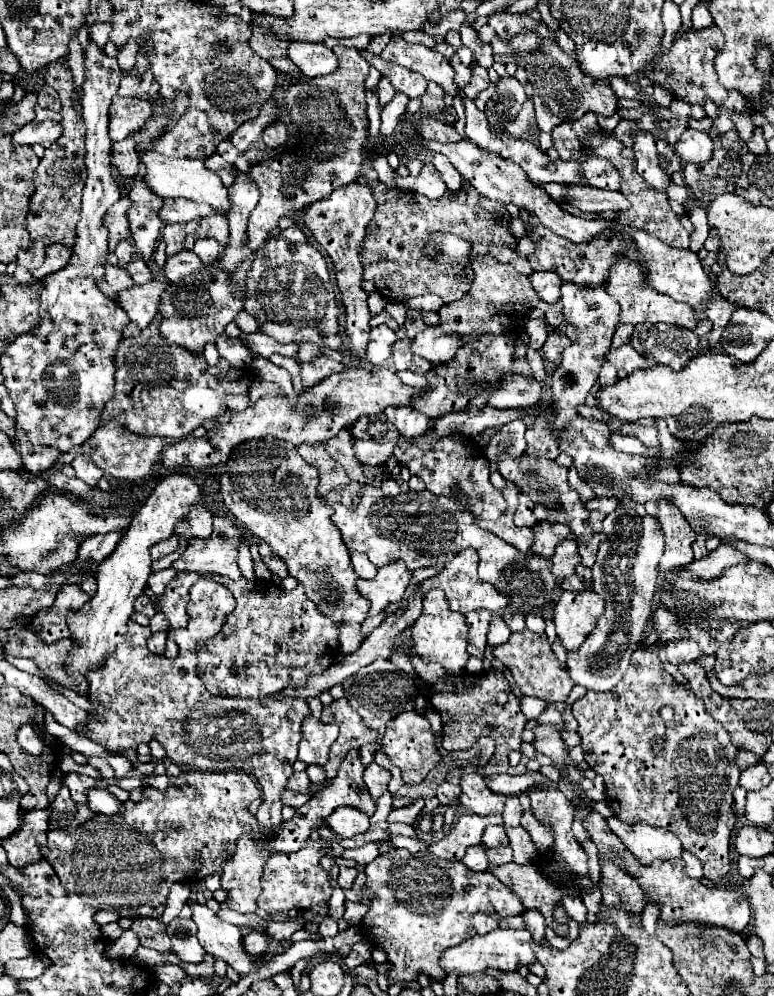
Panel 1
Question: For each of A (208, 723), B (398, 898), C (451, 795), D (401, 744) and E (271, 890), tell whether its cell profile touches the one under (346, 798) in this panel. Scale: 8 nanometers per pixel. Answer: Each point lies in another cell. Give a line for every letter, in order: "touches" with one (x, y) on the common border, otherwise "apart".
A: touches (276, 832)
B: apart
C: apart
D: apart
E: touches (292, 850)

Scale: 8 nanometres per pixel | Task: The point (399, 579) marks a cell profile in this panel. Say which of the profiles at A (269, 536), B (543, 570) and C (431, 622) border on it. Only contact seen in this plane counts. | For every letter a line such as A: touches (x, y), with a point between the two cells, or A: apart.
A: touches (363, 596)
B: touches (396, 560)
C: apart

